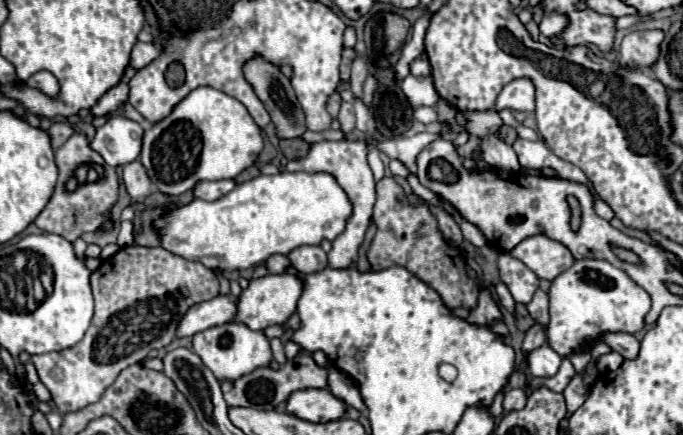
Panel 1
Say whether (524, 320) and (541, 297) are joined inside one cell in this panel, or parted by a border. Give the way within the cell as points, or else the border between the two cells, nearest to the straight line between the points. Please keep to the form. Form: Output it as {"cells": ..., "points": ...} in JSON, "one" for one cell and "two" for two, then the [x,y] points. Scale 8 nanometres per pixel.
{"cells":"two","points":[[525,305],[525,307],[528,309],[528,312],[530,313],[530,316],[532,316],[532,318],[537,323]]}

